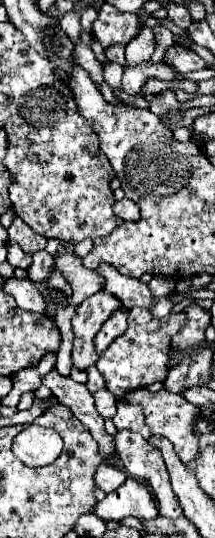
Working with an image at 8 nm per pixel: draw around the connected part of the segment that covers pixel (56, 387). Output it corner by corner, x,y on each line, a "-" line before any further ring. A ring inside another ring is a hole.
52,369
42,379
42,383
46,387
50,387
52,395
58,397
60,403
68,405
72,409
74,417
78,417
90,429
90,433
94,435
94,439
100,445
102,457
104,459
114,457
116,455
116,451
114,451
114,437
104,431
104,419
98,415
98,411
94,407
94,397
88,391
86,383
76,383
70,377
62,377
56,369

